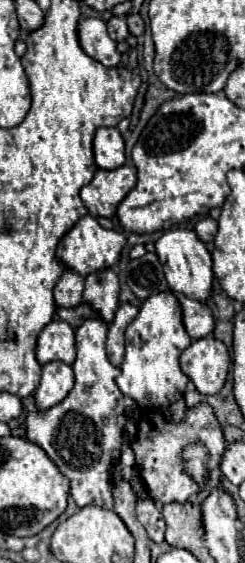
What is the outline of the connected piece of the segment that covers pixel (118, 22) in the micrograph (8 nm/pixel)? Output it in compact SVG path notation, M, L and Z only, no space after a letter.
M112 17L108 21L108 33L110 37L118 43L118 41L124 41L128 37L128 27L126 27L126 19L122 17Z

